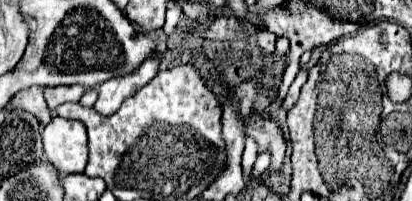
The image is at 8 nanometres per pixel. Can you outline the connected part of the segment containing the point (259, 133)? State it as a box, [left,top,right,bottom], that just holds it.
[246,111,286,171]

